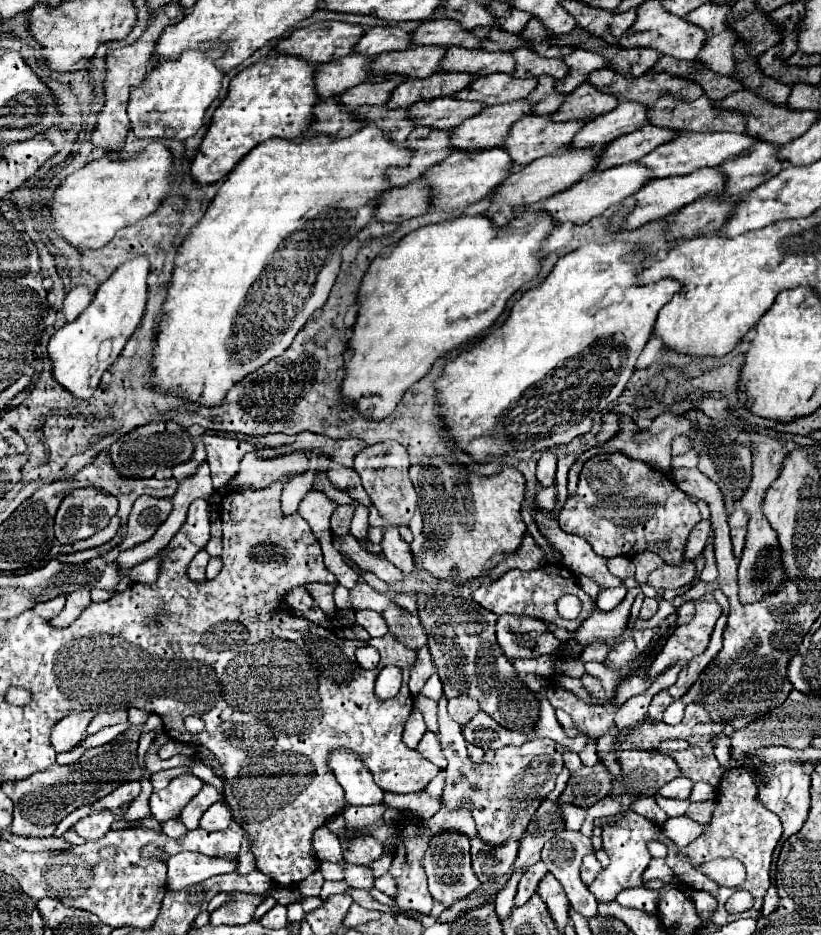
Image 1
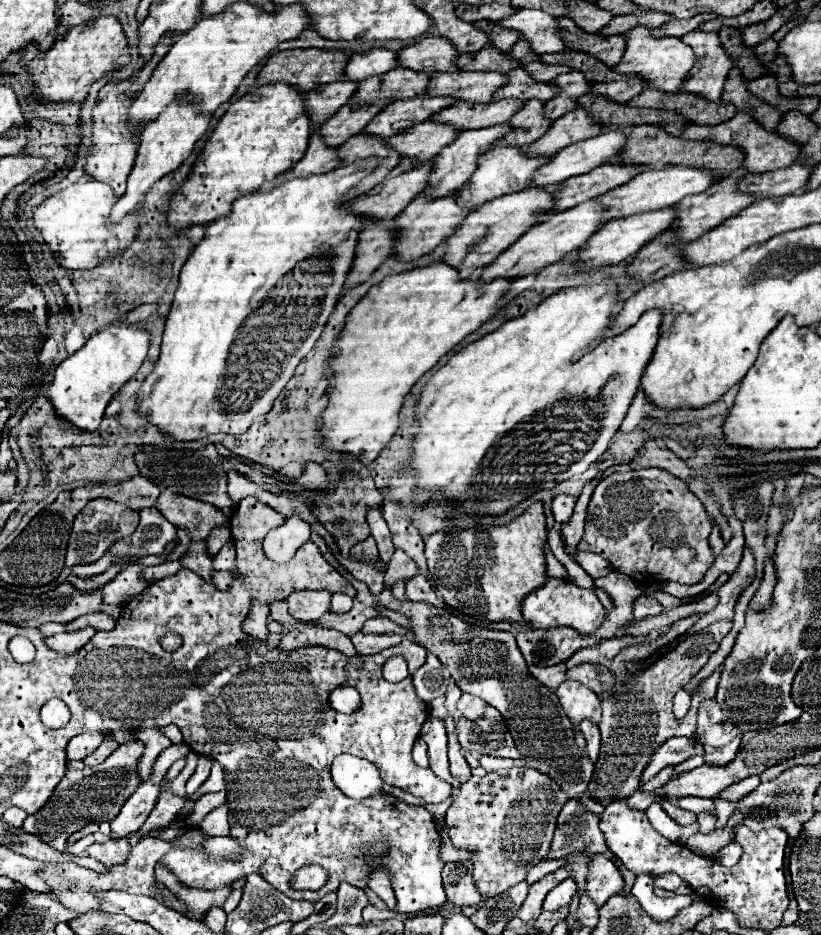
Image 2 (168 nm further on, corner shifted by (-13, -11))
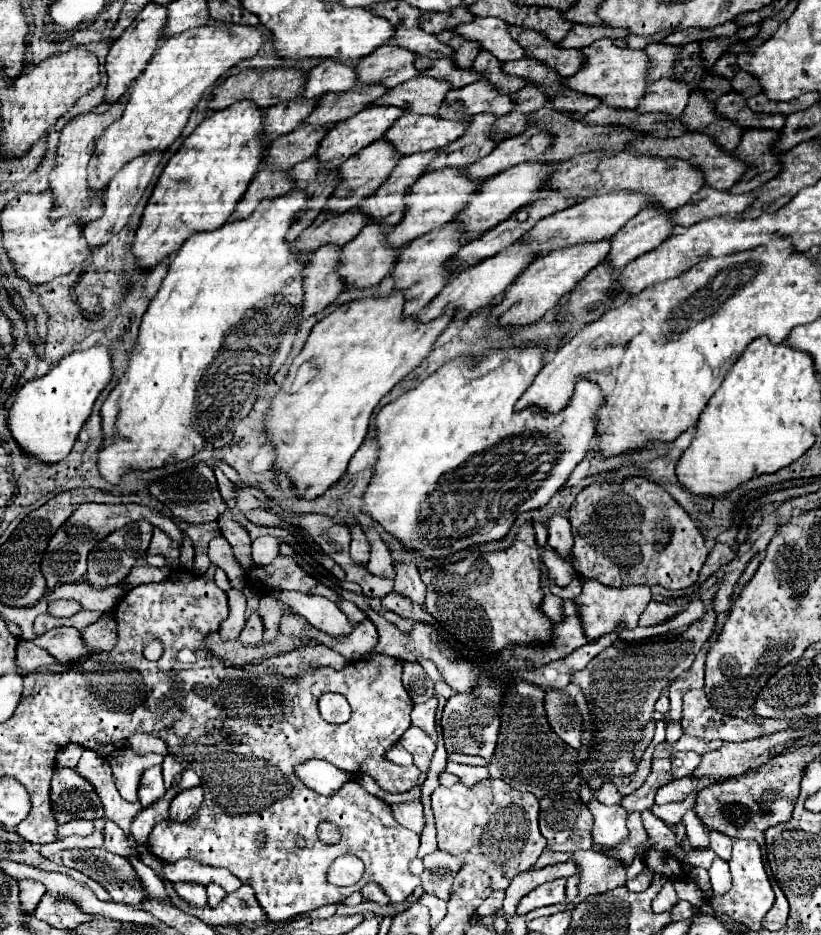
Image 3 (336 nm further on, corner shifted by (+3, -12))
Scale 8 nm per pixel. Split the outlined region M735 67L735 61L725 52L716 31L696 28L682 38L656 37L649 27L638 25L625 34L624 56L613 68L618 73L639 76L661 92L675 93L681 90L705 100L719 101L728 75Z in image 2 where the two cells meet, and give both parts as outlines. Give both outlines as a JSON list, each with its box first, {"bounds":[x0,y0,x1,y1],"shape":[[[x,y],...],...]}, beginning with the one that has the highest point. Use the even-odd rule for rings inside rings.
[{"bounds":[613,25,696,93],"shape":[[[638,25],[625,34],[625,53],[620,63],[613,67],[618,73],[633,74],[641,77],[646,83],[658,88],[661,92],[675,93],[681,90],[693,65],[696,55],[688,45],[677,37],[656,37],[653,30]]]},{"bounds":[681,28,736,100],"shape":[[[696,28],[682,36],[682,41],[693,50],[697,61],[681,85],[681,91],[694,93],[705,100],[721,100],[728,75],[736,66],[722,47],[718,33]]]}]

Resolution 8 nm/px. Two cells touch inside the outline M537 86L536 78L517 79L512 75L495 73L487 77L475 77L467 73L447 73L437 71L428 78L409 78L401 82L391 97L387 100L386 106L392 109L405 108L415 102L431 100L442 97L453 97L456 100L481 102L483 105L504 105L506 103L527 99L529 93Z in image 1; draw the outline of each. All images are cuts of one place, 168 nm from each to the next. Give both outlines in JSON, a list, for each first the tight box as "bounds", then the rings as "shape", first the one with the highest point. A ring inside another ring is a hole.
[{"bounds":[386,71,475,109],"shape":[[[437,71],[428,78],[409,78],[391,93],[386,106],[392,109],[407,109],[411,104],[422,100],[453,97],[453,94],[470,86],[475,78],[472,74],[443,71]]]},{"bounds":[453,73,536,106],"shape":[[[495,73],[487,77],[476,77],[470,86],[453,94],[453,98],[481,102],[487,106],[504,105],[527,99],[536,86],[536,78],[517,79],[512,75]]]}]

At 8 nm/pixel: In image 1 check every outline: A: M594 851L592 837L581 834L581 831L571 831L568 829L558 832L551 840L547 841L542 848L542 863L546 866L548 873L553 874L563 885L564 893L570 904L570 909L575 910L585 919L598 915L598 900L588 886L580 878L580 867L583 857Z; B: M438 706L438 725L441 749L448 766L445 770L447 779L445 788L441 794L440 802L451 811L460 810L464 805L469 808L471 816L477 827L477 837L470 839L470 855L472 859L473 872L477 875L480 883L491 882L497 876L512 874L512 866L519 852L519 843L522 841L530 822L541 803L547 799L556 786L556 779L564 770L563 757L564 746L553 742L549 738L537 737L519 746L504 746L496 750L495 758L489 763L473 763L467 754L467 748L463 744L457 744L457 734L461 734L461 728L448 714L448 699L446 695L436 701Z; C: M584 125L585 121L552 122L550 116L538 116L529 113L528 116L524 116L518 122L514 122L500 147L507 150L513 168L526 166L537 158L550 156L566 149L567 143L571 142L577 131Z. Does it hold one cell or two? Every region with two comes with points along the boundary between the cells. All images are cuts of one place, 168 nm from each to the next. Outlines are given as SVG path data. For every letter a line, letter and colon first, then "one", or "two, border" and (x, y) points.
A: one
B: two, border (477, 837), (492, 849), (500, 847), (508, 840), (514, 840), (517, 843)
C: one

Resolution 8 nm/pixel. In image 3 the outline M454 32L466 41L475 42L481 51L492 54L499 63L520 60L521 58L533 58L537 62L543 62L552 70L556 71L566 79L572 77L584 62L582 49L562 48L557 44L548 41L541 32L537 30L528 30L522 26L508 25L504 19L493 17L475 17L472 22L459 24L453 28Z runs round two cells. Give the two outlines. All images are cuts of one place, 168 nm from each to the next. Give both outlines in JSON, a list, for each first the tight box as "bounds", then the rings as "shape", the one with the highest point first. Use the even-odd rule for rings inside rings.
[{"bounds":[454,17,525,63],"shape":[[[475,17],[472,22],[459,24],[454,32],[466,41],[475,42],[481,51],[492,54],[499,63],[520,60],[525,50],[515,42],[509,33],[509,25],[504,19]]]},{"bounds":[509,25,584,79],"shape":[[[509,25],[509,33],[515,42],[519,42],[525,50],[525,58],[533,58],[543,62],[566,79],[572,77],[584,62],[582,49],[562,48],[548,41],[541,32],[528,30],[522,26]]]}]

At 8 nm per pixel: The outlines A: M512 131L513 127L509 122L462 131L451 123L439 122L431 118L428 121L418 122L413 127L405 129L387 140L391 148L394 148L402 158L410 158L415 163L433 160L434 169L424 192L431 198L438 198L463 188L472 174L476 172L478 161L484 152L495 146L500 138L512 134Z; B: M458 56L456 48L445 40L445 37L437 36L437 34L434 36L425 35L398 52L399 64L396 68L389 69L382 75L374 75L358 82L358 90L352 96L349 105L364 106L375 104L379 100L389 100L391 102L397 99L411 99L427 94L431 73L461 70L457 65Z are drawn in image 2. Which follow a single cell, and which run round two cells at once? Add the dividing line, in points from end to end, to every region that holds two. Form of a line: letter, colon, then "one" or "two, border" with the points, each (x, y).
A: two, border (462, 131), (447, 145), (433, 159)
B: two, border (399, 64), (415, 70), (430, 73)

